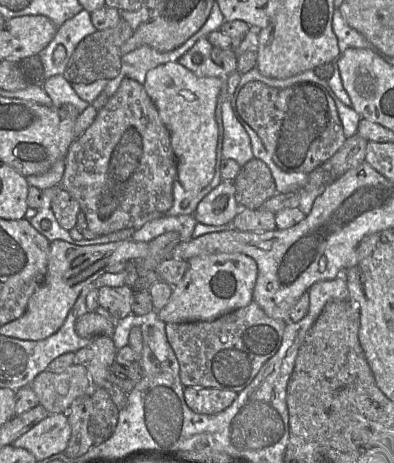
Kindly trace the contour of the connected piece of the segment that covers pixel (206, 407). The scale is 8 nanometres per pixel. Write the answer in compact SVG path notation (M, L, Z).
M186 386L183 390L188 407L197 414L213 415L228 408L235 400L237 393L205 387Z

